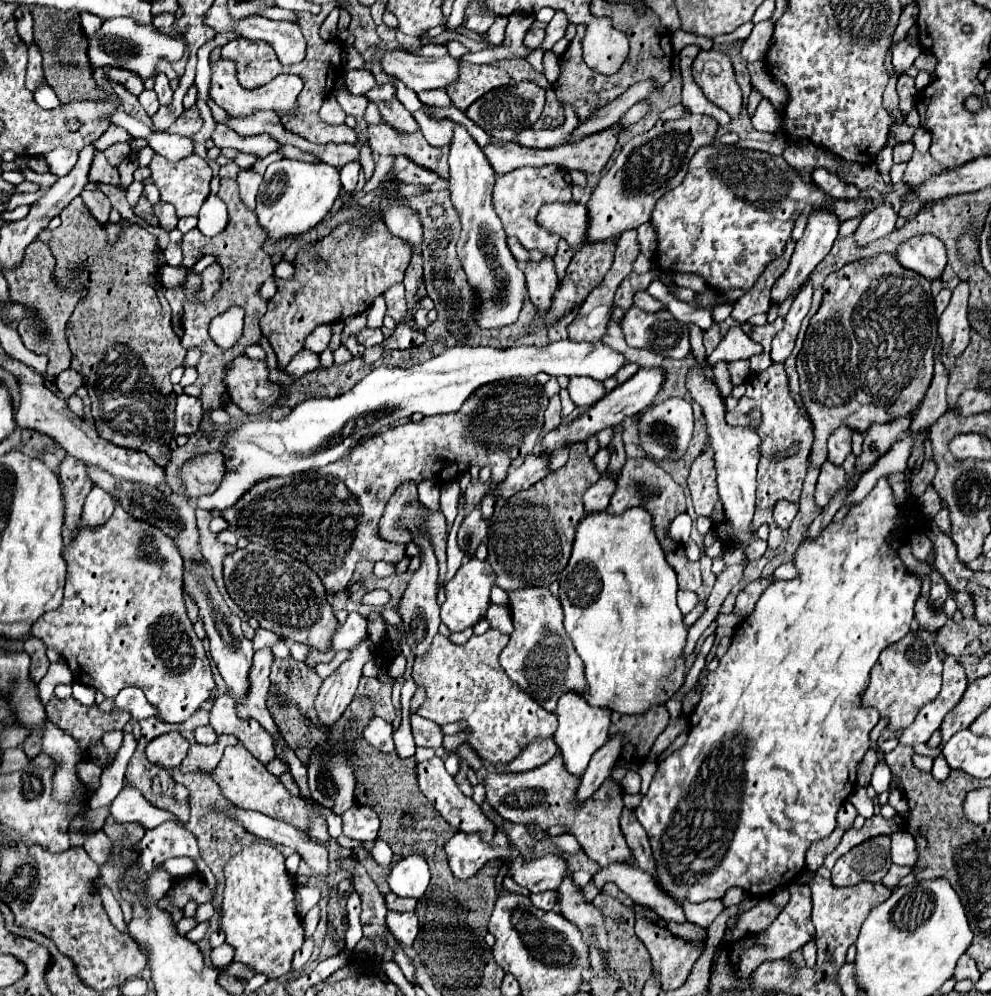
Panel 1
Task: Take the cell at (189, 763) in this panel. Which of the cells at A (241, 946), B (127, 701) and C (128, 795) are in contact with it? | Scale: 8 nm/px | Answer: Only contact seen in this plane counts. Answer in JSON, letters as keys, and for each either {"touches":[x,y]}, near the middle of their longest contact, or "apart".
{"A":"apart","B":"apart","C":"apart"}

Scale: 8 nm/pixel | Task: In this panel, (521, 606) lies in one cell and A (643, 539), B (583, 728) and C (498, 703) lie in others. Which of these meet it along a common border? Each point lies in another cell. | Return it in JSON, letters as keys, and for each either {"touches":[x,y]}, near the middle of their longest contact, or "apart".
{"A":{"touches":[572,643]},"B":{"touches":[564,693]},"C":{"touches":[515,684]}}

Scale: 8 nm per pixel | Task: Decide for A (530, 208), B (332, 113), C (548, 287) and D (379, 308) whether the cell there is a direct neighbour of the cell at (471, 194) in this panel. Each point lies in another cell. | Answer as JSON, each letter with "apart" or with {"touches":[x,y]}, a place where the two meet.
{"A":{"touches":[495,210]},"B":"apart","C":{"touches":[525,280]},"D":"apart"}

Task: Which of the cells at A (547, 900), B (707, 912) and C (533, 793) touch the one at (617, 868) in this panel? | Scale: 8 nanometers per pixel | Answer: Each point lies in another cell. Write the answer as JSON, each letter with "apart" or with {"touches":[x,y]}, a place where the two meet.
{"A":"apart","B":{"touches":[683,911]},"C":{"touches":[619,860]}}

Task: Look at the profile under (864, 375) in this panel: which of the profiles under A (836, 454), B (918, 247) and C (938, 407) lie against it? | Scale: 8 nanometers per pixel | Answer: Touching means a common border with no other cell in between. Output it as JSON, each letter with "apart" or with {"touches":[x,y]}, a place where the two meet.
{"A":{"touches":[831,433]},"B":{"touches":[911,269]},"C":{"touches":[931,378]}}

